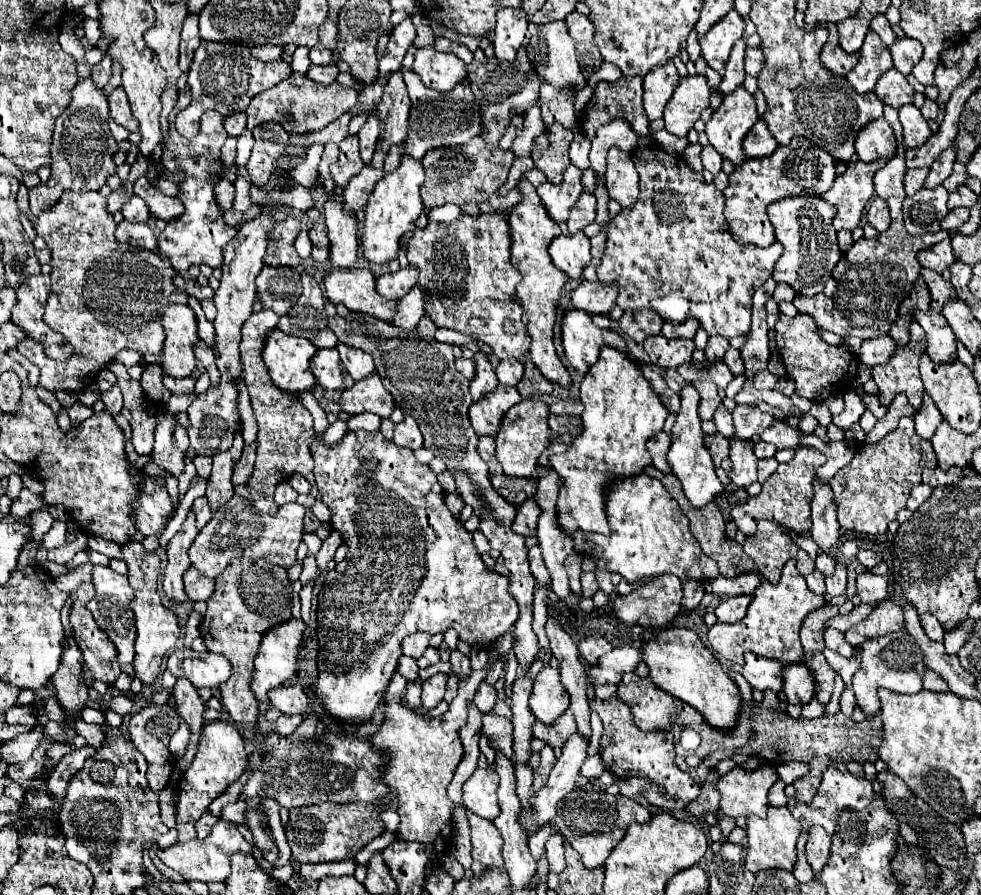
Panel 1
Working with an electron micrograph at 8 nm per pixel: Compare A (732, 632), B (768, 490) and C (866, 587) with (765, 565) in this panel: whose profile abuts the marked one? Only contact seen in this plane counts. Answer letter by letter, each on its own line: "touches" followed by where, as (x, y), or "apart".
A: touches (781, 571)
B: touches (770, 521)
C: apart

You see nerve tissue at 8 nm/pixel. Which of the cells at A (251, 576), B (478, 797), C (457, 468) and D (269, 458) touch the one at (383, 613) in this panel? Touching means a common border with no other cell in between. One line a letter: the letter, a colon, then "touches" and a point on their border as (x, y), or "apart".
A: apart
B: apart
C: touches (516, 603)
D: touches (312, 458)

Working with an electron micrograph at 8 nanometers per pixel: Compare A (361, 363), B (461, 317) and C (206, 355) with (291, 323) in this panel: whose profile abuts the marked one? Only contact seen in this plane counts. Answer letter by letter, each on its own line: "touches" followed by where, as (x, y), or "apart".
A: apart
B: apart
C: apart

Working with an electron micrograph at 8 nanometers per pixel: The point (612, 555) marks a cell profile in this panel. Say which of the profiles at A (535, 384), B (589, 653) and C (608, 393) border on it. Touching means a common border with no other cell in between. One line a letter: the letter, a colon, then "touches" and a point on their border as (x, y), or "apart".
A: apart
B: apart
C: touches (606, 510)

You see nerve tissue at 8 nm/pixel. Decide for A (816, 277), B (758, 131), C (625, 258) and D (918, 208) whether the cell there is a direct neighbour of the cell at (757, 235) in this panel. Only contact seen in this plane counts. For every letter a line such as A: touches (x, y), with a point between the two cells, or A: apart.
A: touches (783, 199)
B: touches (765, 155)
C: touches (732, 234)
D: apart

